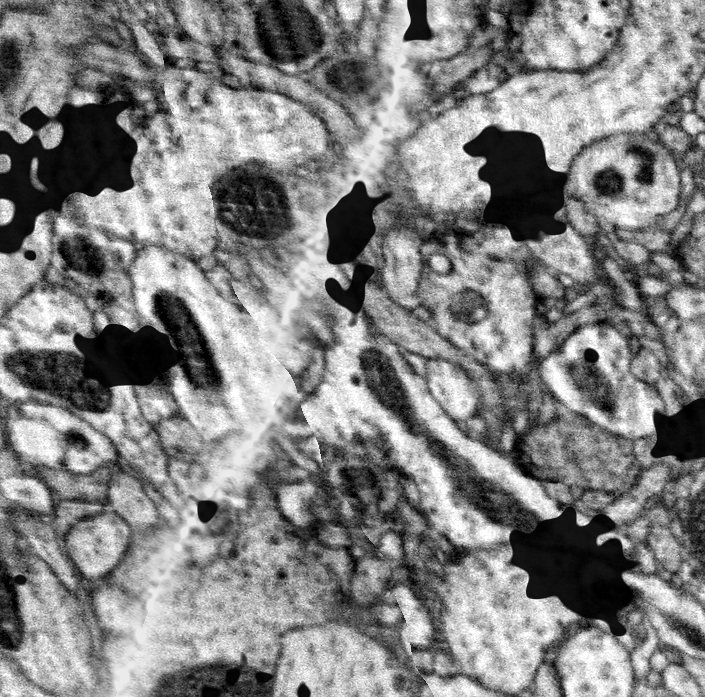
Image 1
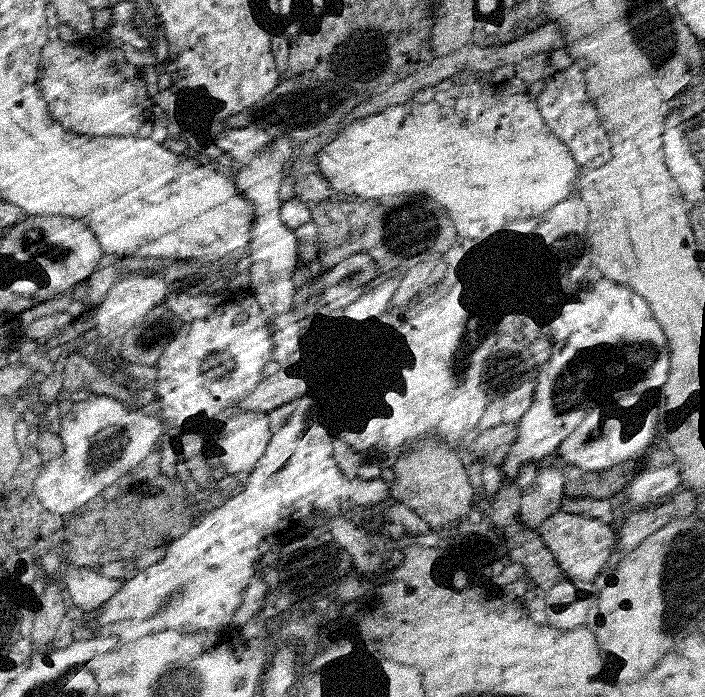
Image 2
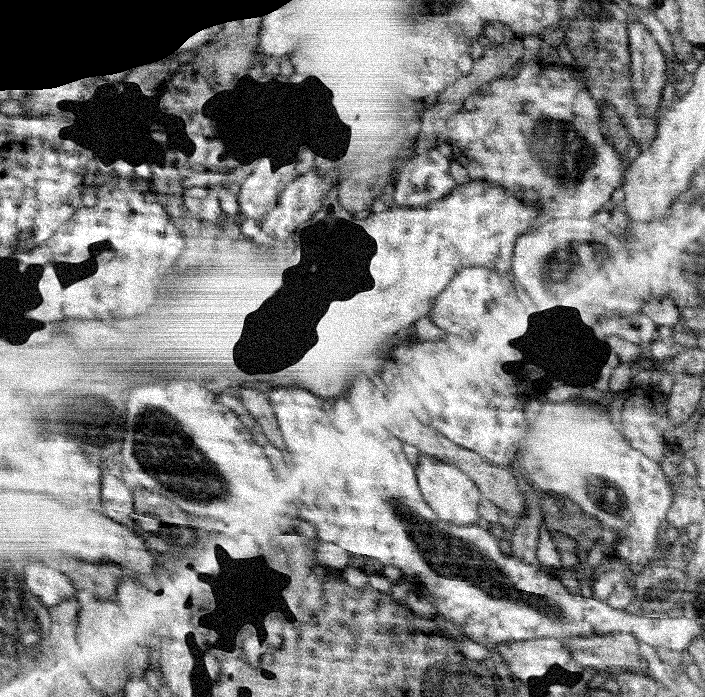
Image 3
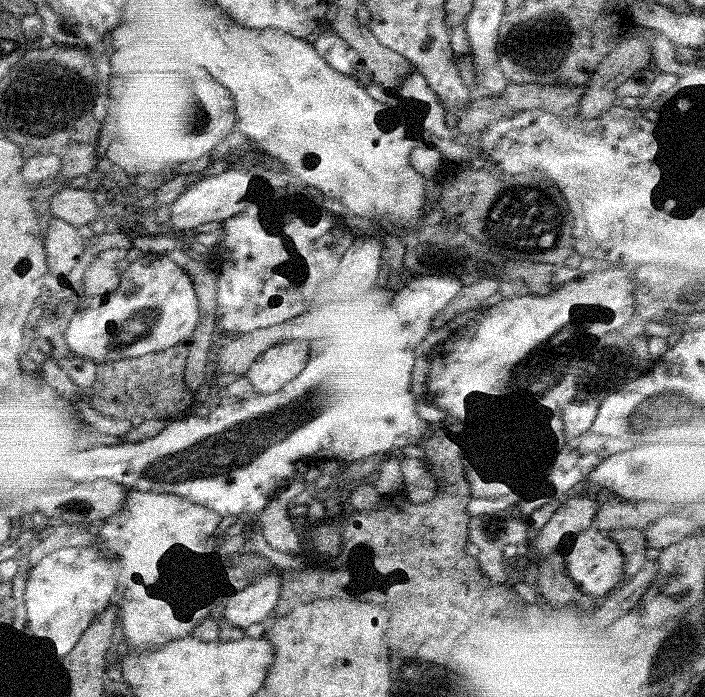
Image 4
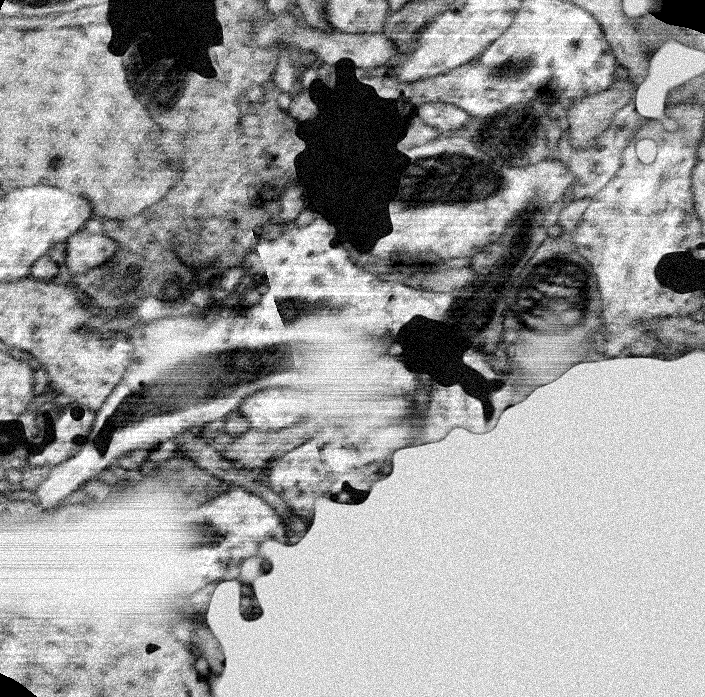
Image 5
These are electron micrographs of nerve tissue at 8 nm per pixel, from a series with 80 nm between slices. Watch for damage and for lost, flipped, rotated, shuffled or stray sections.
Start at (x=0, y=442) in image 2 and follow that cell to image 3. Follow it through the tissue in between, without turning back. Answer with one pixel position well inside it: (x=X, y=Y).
(x=687, y=392)

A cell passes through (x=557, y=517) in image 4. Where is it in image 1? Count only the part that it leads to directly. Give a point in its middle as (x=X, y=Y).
(x=128, y=500)

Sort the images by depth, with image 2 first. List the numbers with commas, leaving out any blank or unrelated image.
2, 1, 4, 5, 3

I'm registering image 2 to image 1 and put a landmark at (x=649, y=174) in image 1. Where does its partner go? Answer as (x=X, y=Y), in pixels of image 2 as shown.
(x=24, y=252)

